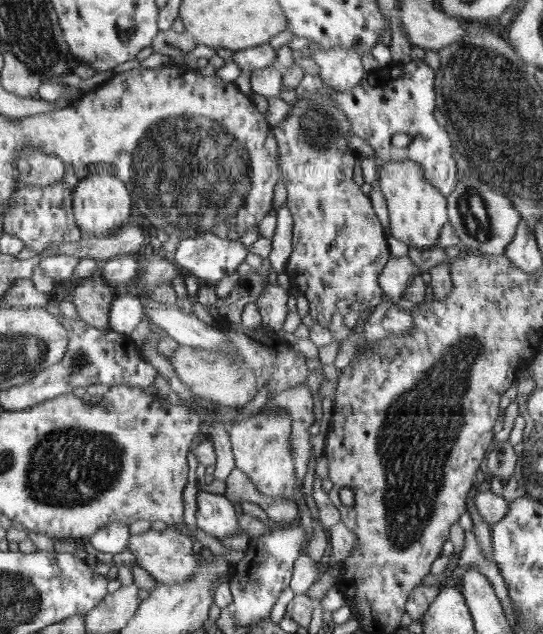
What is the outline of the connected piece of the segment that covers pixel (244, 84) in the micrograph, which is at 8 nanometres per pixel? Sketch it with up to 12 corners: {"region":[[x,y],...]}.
{"region":[[268,44],[234,52],[242,69],[233,83],[246,96],[254,95],[252,73],[272,66],[278,51]]}

